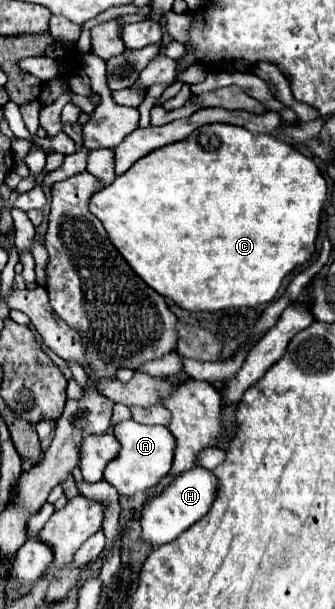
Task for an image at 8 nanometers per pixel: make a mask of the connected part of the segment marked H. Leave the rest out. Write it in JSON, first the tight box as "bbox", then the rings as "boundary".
{"bbox":[141,466,219,544],"boundary":[[[197,466],[197,470],[189,470],[177,476],[177,480],[171,486],[167,486],[165,492],[161,492],[161,496],[155,496],[143,504],[141,510],[143,538],[151,544],[167,544],[175,540],[179,534],[183,534],[189,526],[193,526],[209,512],[211,504],[217,498],[217,488],[219,488],[219,478],[203,466]]]}

